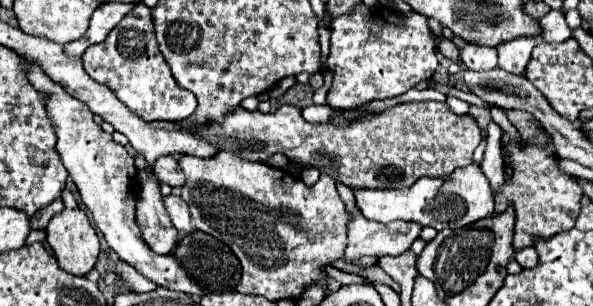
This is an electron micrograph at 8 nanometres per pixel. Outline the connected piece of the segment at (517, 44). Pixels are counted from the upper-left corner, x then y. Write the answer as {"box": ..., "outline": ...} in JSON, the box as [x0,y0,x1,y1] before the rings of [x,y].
{"box":[498,37,536,73],"outline":[[[516,37],[504,45],[498,45],[498,67],[510,73],[524,73],[534,43],[536,41],[532,37]]]}

